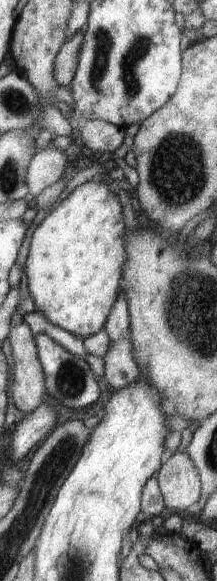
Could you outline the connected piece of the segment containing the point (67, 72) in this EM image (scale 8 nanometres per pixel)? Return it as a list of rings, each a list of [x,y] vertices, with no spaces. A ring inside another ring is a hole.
[[[83,30],[77,31],[57,51],[57,57],[55,57],[55,63],[53,63],[53,77],[55,77],[57,85],[61,85],[61,87],[69,86],[73,77],[75,77],[81,41],[83,41]]]

